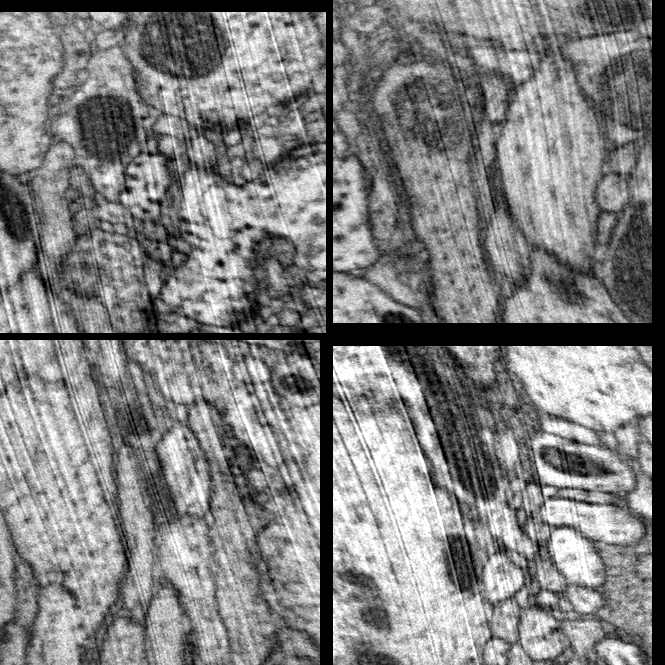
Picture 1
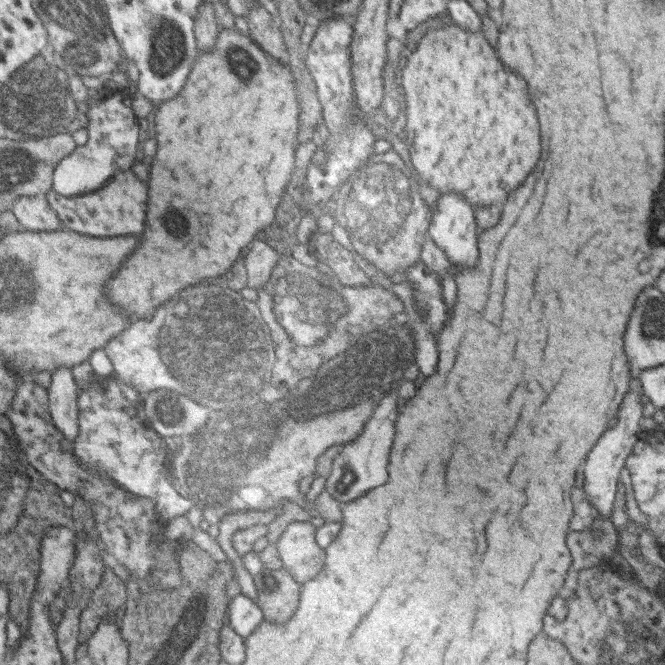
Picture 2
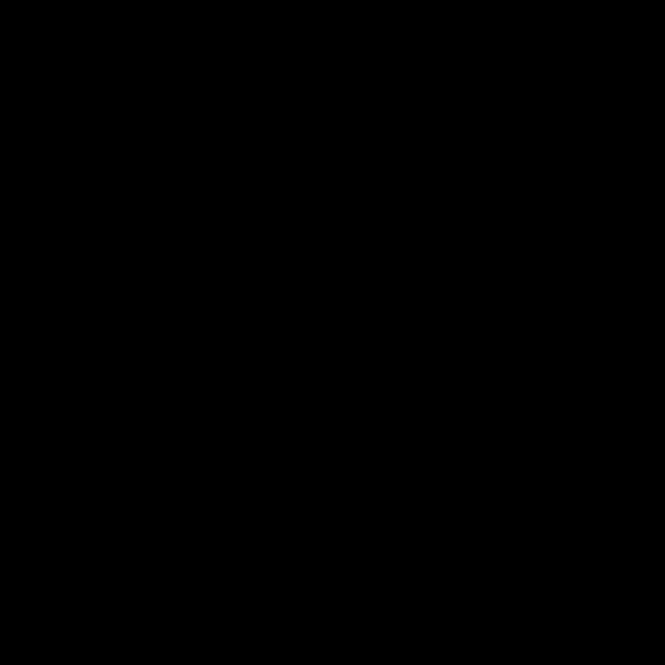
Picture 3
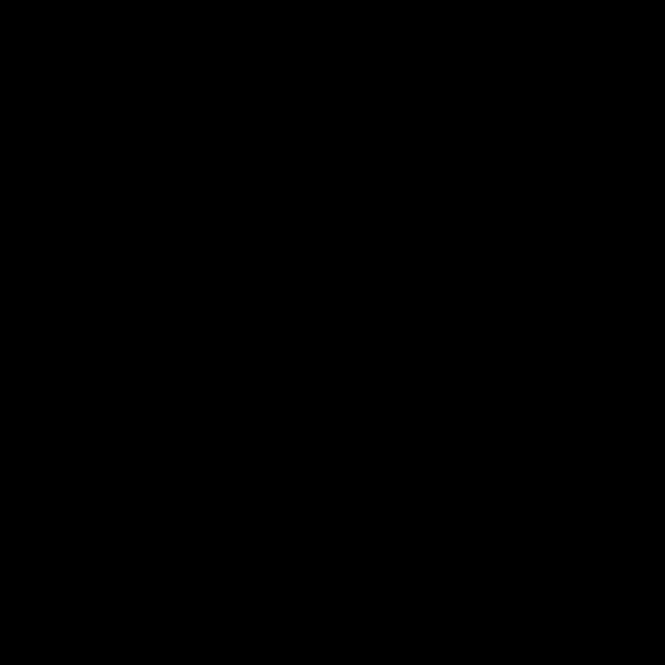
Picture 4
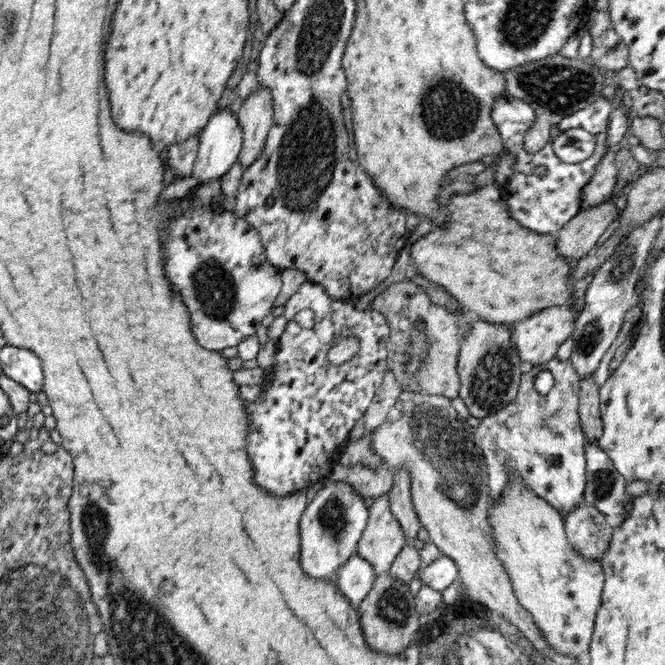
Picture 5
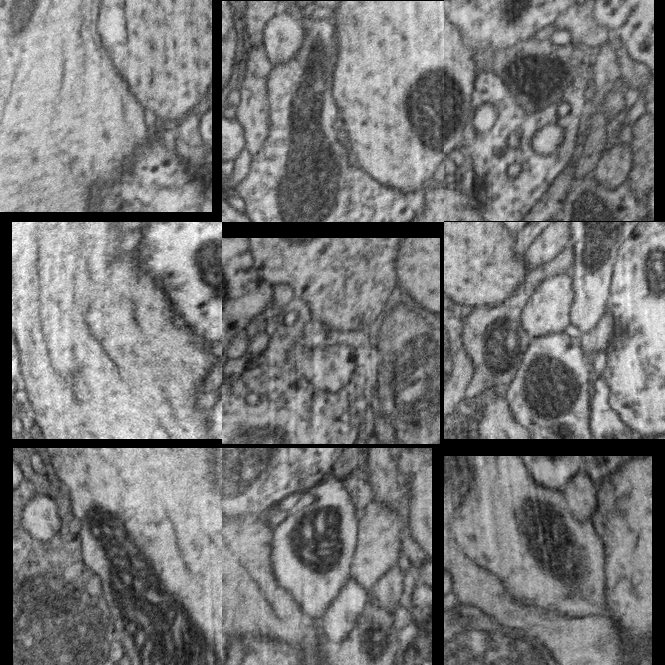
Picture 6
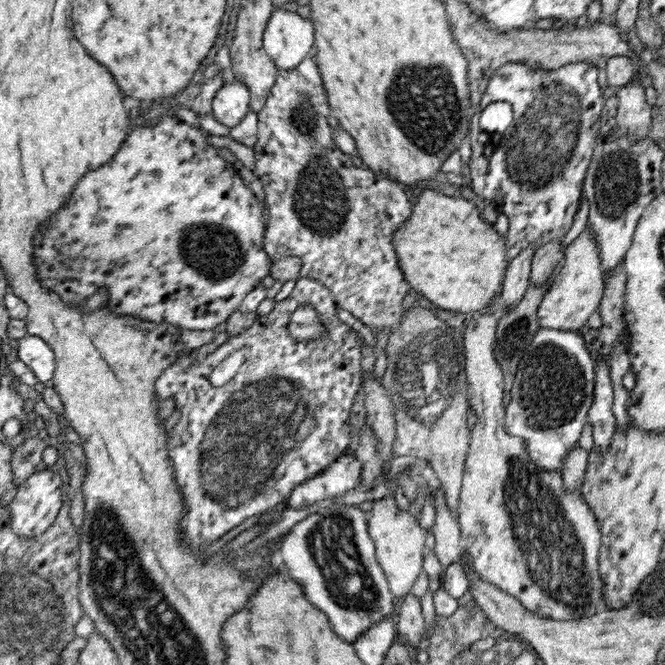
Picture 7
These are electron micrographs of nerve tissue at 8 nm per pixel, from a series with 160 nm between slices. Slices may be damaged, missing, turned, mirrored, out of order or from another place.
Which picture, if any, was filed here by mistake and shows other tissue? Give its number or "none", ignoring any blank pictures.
1

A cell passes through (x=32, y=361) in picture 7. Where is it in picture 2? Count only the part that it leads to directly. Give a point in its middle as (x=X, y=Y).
(x=662, y=386)

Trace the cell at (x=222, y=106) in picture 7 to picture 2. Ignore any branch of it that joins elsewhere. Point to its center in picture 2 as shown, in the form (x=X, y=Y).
(x=452, y=227)

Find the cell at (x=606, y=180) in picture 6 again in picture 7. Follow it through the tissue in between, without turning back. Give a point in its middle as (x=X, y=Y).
(x=633, y=115)

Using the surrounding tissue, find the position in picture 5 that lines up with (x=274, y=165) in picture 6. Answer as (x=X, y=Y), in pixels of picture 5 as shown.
(x=275, y=144)

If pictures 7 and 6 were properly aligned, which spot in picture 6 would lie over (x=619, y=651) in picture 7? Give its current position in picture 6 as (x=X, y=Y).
(x=642, y=649)

